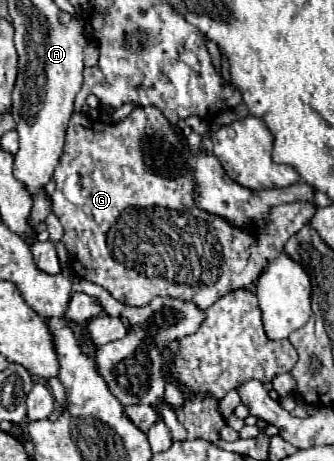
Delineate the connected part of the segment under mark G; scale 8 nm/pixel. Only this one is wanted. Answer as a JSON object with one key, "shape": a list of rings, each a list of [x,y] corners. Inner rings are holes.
{"shape":[[[135,108],[135,116],[127,116],[117,124],[105,124],[75,112],[67,128],[61,162],[53,174],[55,192],[51,196],[51,210],[65,228],[63,240],[69,250],[73,270],[79,278],[103,286],[125,306],[145,306],[153,296],[173,296],[193,300],[201,310],[205,310],[217,298],[237,288],[251,286],[263,268],[275,262],[277,254],[283,252],[285,242],[297,234],[297,230],[301,230],[301,226],[305,226],[317,210],[313,202],[277,206],[271,210],[269,226],[263,228],[263,236],[247,234],[193,204],[193,178],[189,172],[173,172],[169,176],[155,172],[145,160],[149,144],[158,144],[168,161],[179,158],[184,151],[180,137],[157,108],[153,108],[153,118],[151,110]]]}

